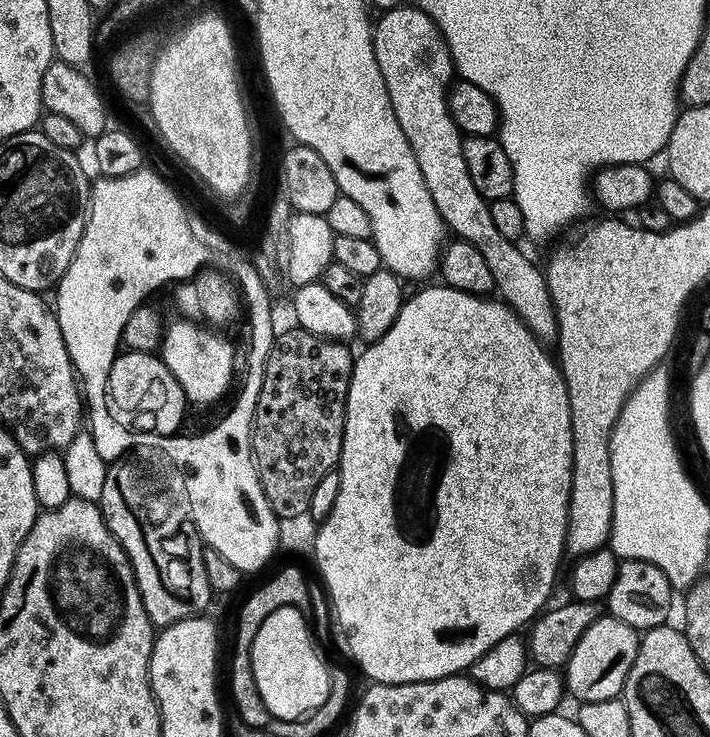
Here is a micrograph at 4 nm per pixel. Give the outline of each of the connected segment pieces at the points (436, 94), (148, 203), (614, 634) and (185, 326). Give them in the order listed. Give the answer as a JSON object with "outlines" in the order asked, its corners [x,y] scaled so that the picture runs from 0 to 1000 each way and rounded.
{"outlines":[[[[548,9],[535,28],[524,33],[524,61],[527,79],[532,84],[532,95],[538,95],[538,111],[544,111],[544,128],[549,128],[549,144],[555,144],[555,160],[561,160],[561,171],[566,171],[566,182],[572,182],[572,193],[577,193],[577,204],[583,204],[583,220],[589,220],[589,231],[594,231],[594,247],[600,247],[600,258],[606,258],[606,269],[611,269],[611,280],[617,280],[617,290],[625,297],[627,311],[638,322],[662,328],[679,350],[685,350],[685,361],[690,361],[690,372],[696,372],[697,395],[727,429],[752,453],[752,459],[768,469],[783,464],[783,418],[772,398],[770,373],[748,353],[738,347],[731,330],[707,323],[706,315],[696,308],[690,297],[689,273],[673,263],[662,236],[656,232],[656,217],[651,214],[654,191],[648,174],[631,148],[631,121],[639,109],[637,75],[628,62],[625,49],[613,30],[594,12]]],[[[199,231],[176,239],[148,239],[137,246],[127,255],[124,300],[110,328],[110,339],[77,392],[76,422],[87,448],[87,464],[93,464],[108,512],[114,516],[124,510],[124,521],[141,532],[141,521],[151,521],[156,494],[170,476],[173,444],[185,423],[210,406],[207,402],[214,391],[269,380],[289,361],[282,355],[282,331],[270,326],[265,304],[259,304],[259,289],[265,286],[261,274],[242,262],[241,252],[225,244],[223,235]]],[[[855,833],[835,844],[828,855],[814,866],[814,874],[803,887],[792,916],[797,939],[817,955],[831,953],[854,953],[866,950],[879,938],[879,923],[887,915],[887,904],[893,904],[903,859],[882,849],[882,844],[870,844],[870,839]]],[[[248,431],[248,436],[230,446],[224,482],[245,513],[254,518],[269,550],[287,551],[310,541],[330,507],[330,472],[301,450],[306,449],[258,431]]]]}

